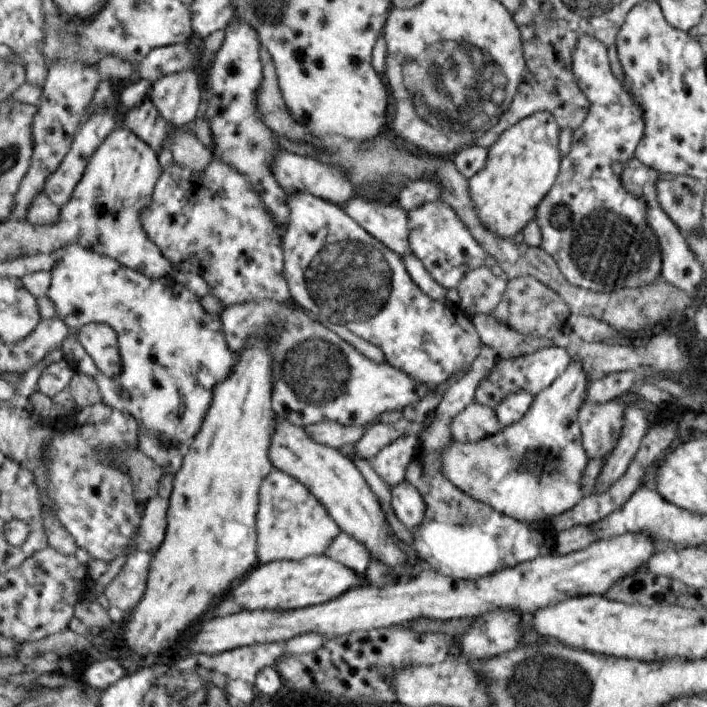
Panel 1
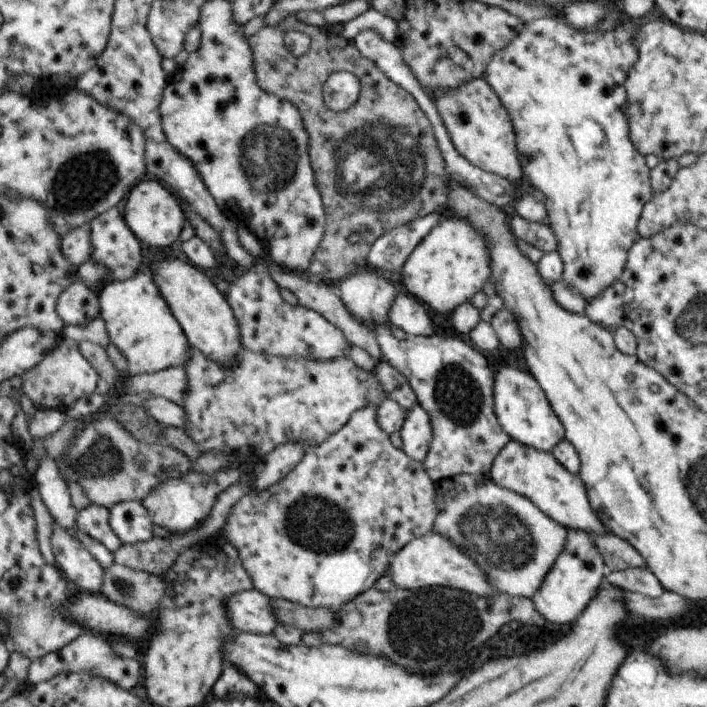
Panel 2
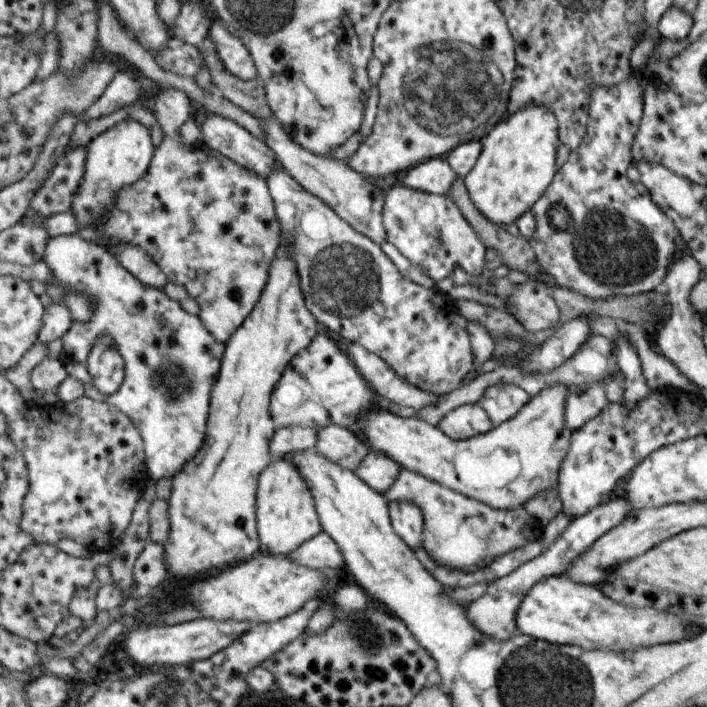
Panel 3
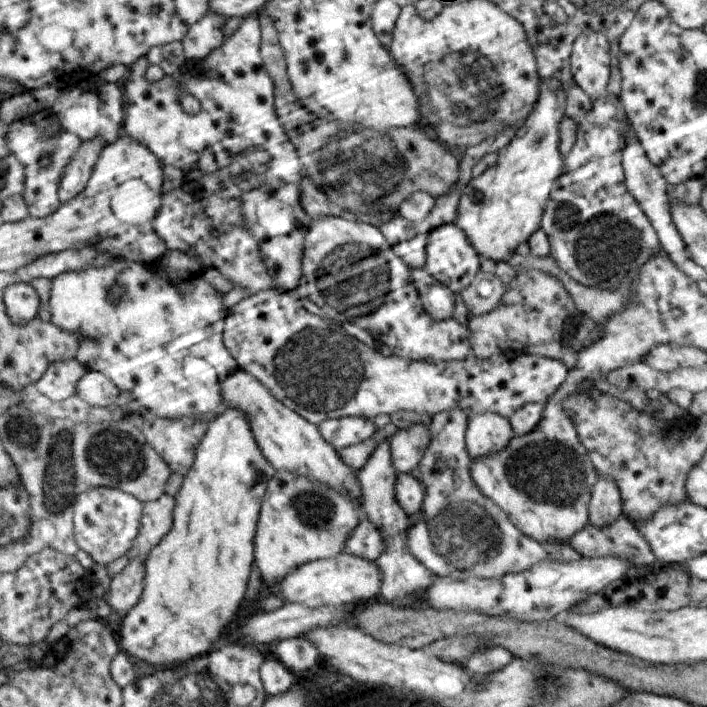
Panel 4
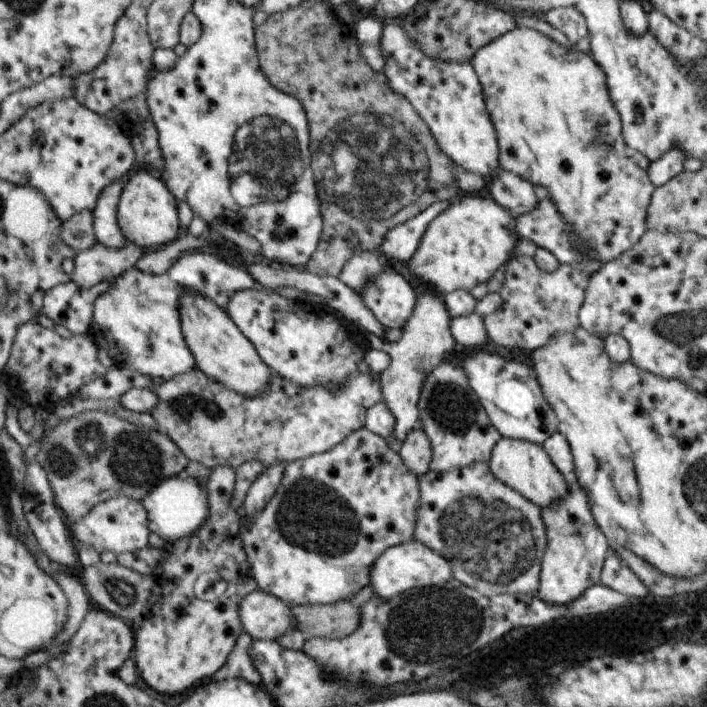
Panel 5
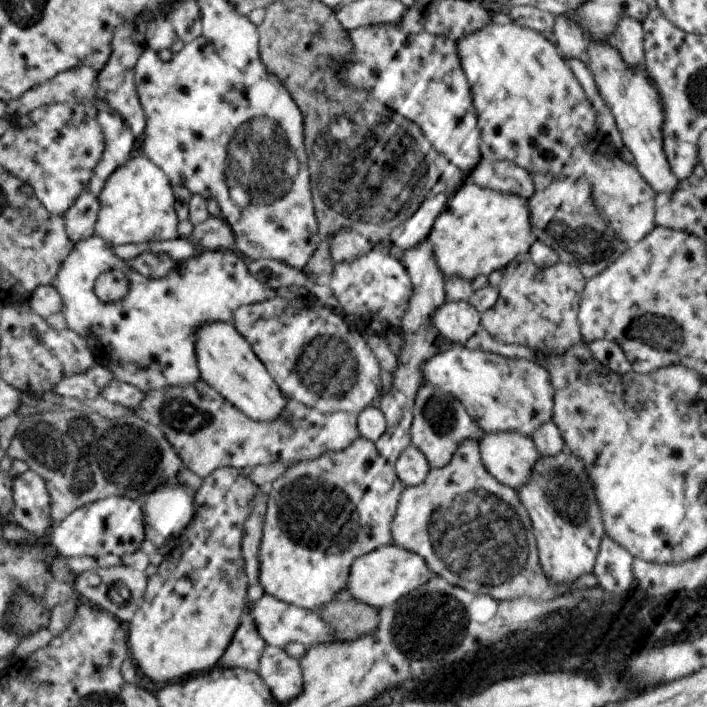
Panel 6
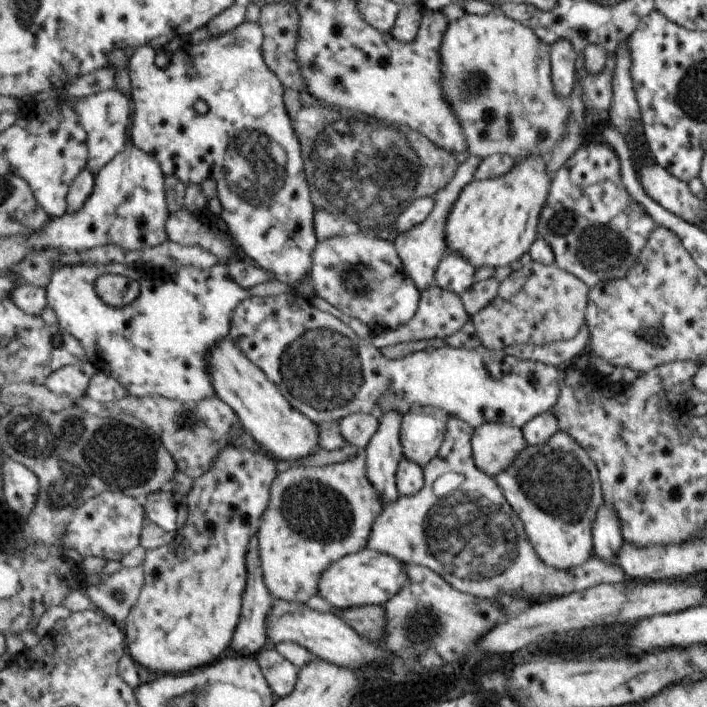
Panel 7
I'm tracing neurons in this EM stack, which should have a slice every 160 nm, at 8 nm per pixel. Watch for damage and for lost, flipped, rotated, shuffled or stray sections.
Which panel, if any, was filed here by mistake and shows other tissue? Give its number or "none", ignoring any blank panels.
none

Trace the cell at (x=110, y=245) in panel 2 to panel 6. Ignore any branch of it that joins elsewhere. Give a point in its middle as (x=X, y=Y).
(x=121, y=147)

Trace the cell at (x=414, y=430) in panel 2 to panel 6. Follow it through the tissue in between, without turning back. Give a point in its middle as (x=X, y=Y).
(x=413, y=467)

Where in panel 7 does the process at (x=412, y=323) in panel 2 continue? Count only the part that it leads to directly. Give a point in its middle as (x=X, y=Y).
(x=363, y=276)

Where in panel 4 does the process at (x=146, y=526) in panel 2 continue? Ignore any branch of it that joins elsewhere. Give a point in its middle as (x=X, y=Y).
(x=107, y=523)

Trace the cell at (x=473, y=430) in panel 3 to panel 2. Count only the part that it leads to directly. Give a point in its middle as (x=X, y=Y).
(x=563, y=496)

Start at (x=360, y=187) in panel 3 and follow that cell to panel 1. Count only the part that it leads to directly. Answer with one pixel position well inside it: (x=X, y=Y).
(x=390, y=223)

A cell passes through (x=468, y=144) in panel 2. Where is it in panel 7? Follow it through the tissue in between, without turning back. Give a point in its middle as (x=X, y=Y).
(x=350, y=65)

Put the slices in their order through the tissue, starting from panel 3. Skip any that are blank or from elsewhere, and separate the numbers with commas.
3, 1, 4, 7, 6, 5, 2

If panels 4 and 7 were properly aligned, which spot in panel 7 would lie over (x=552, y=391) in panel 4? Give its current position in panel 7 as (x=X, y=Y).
(x=552, y=391)

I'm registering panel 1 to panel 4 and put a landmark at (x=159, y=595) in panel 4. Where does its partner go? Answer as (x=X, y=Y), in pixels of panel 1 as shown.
(x=159, y=595)

